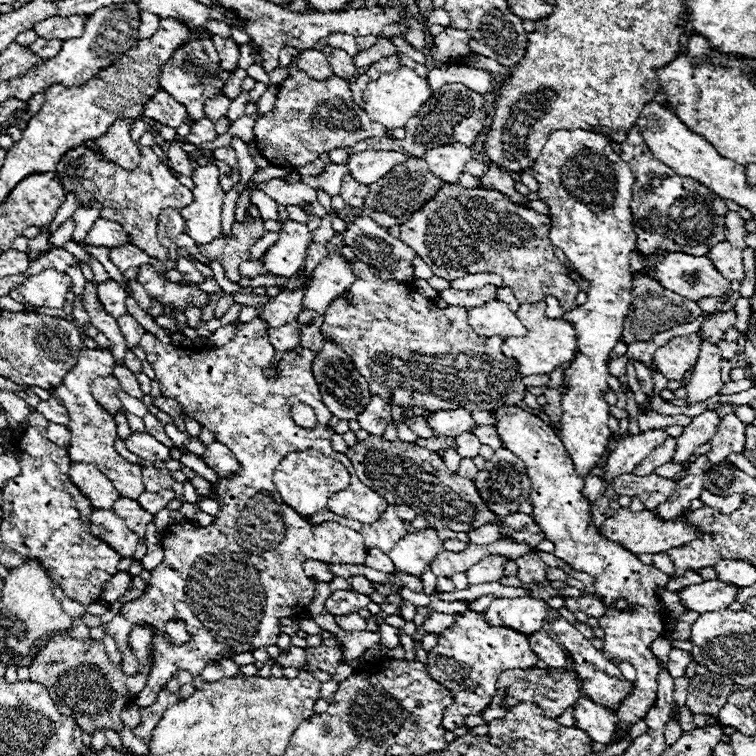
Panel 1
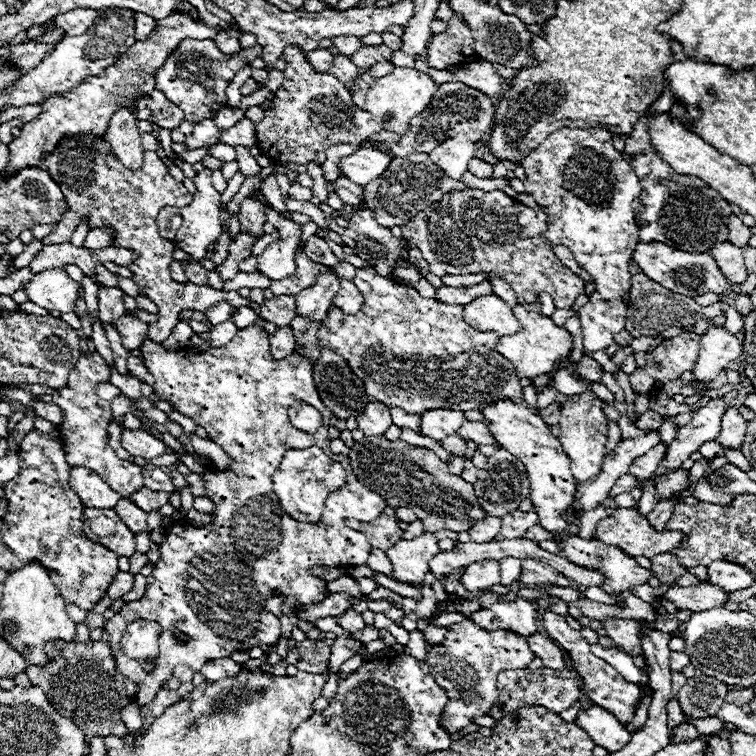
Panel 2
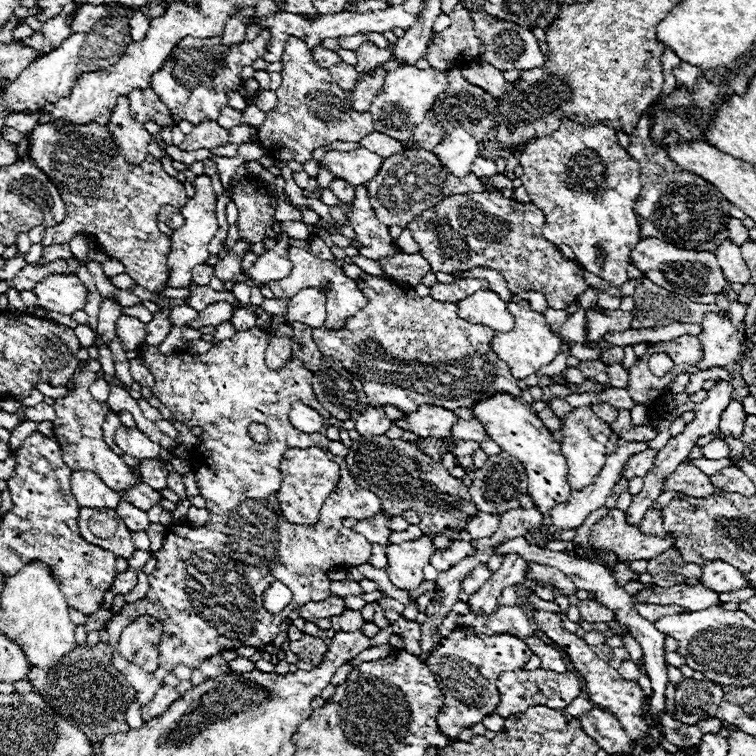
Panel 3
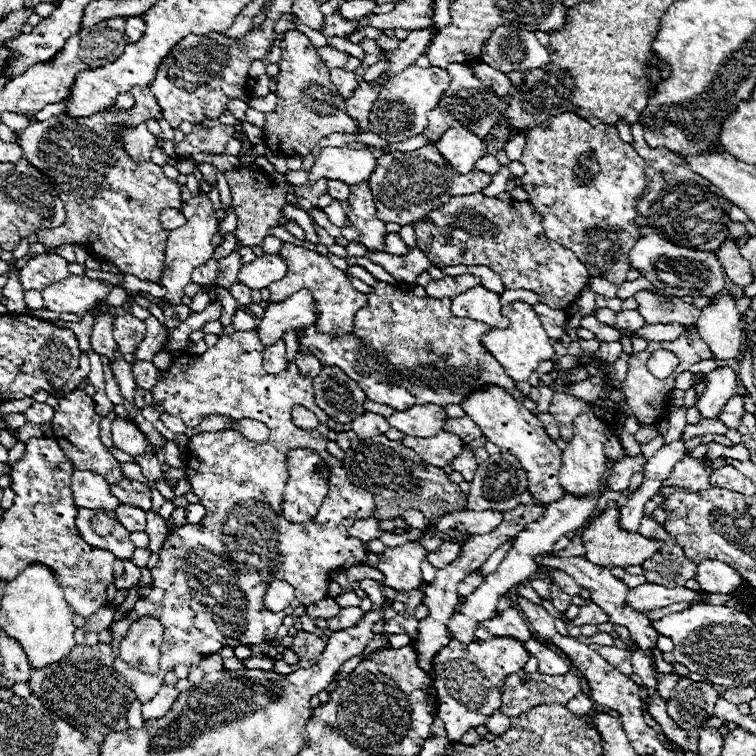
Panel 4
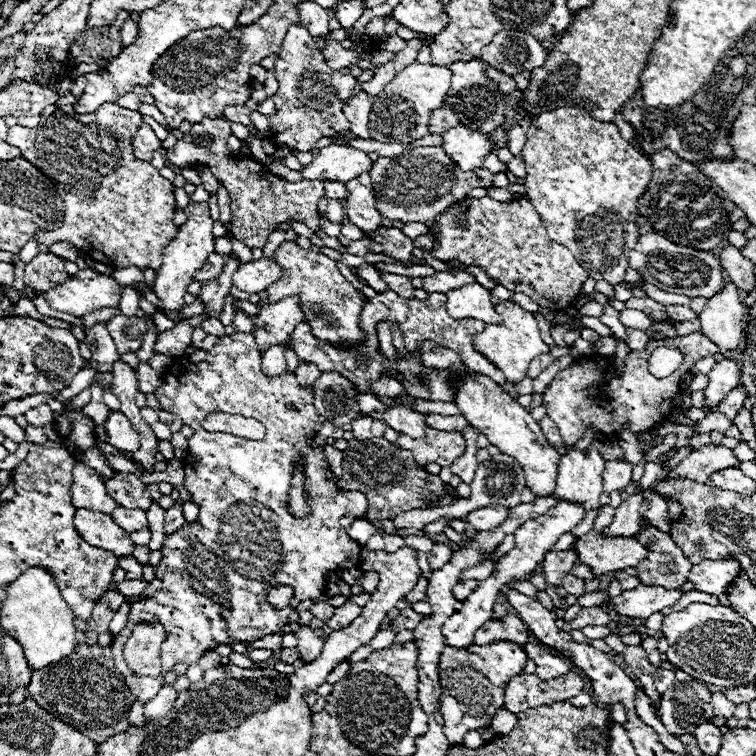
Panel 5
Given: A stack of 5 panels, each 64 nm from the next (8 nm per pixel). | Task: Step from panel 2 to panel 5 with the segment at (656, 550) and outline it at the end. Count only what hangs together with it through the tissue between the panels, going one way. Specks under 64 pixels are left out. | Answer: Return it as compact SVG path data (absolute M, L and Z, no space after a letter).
M610 504L602 506L594 530L586 536L580 536L574 542L574 552L578 562L590 566L594 576L612 572L612 570L626 570L634 568L640 560L646 558L646 548L636 538L616 538L616 540L604 540L600 536L600 528L606 528L606 524L612 522L614 508Z

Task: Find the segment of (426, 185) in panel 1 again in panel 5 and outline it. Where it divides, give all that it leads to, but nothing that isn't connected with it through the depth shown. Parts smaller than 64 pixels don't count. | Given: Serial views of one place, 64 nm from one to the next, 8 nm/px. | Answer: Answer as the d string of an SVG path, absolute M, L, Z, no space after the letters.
M418 146L404 150L396 156L380 156L370 170L372 188L376 192L376 210L388 220L422 222L428 228L436 224L436 216L446 212L458 200L462 200L472 188L490 188L494 174L486 168L464 172L456 162L436 146Z

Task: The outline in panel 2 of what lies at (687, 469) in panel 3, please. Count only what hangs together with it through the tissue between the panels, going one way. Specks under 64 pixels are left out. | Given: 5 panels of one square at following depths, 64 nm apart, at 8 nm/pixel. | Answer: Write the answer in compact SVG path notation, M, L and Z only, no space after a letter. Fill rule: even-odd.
M680 468L680 470L672 472L670 476L664 476L664 480L658 480L658 484L656 484L658 500L664 500L664 498L668 498L674 492L686 490L688 488L688 476L690 476L690 472ZM700 478L696 482L696 488L694 488L694 498L696 500L704 500L704 502L712 502L712 504L730 504L732 502L732 496L728 494L718 494L716 490L712 490L712 486L708 484L706 478Z

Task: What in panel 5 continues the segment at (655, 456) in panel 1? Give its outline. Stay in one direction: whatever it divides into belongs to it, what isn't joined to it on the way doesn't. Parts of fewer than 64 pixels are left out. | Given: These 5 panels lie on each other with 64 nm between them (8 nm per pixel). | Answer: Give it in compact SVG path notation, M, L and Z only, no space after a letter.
M608 460L602 472L602 486L604 492L610 494L614 490L622 490L626 488L626 484L630 482L630 474L632 474L632 464L630 462L620 462L620 460Z

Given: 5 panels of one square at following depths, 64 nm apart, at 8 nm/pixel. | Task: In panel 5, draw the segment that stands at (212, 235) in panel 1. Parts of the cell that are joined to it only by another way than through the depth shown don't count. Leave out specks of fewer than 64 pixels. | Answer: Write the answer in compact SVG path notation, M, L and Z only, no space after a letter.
M190 202L184 208L184 214L188 216L188 220L184 222L184 226L180 226L176 238L172 240L172 244L168 244L168 248L164 248L162 252L162 266L156 270L156 280L154 280L154 294L160 300L158 302L158 310L160 312L172 312L176 308L184 306L182 296L186 294L186 288L190 282L194 282L194 272L204 264L204 260L208 258L208 254L214 252L214 236L212 236L212 224L214 220L210 218L210 210L206 202Z

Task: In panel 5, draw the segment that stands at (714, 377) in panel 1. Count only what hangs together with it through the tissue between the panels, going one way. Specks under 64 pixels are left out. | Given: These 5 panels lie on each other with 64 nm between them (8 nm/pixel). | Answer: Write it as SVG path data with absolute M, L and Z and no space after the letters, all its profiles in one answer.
M726 282L720 292L708 298L708 304L700 312L700 332L720 348L720 354L726 354L740 344L744 334L744 316L746 306L742 304L738 286Z

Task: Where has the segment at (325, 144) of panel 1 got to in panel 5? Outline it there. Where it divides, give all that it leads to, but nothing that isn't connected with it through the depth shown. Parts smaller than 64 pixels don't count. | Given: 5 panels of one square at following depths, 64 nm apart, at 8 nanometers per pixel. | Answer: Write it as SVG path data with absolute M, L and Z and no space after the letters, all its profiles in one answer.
M296 22L288 28L274 70L278 80L278 92L274 100L278 102L276 112L268 116L268 120L270 134L276 146L288 146L290 150L310 152L316 140L348 128L348 120L342 112L342 102L336 100L336 92L332 92L332 68L328 68L322 50L312 40L310 32L302 22Z

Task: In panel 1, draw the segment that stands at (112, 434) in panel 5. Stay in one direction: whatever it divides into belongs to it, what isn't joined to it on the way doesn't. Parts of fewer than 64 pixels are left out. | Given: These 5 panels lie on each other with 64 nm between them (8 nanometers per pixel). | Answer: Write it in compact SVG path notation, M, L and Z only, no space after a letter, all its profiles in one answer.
M132 432L126 440L124 440L126 448L130 452L136 452L140 458L156 462L156 460L168 460L170 452L168 446L164 446L162 442L158 442L154 436L146 434L146 432Z

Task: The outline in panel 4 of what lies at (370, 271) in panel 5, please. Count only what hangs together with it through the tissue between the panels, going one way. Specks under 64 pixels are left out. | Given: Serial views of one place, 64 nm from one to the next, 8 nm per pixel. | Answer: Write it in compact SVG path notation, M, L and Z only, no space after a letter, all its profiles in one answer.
M354 265L354 266L349 266L348 271L351 276L356 276L356 278L360 278L364 284L368 284L368 286L376 286L376 278L372 276L365 268Z

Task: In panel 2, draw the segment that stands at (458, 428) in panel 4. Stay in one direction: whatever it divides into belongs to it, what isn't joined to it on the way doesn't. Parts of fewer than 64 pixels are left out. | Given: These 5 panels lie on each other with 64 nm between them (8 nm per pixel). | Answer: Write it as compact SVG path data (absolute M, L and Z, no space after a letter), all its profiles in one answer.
M464 422L458 430L458 436L464 440L472 440L476 444L496 444L496 440L492 438L488 426L484 422Z

